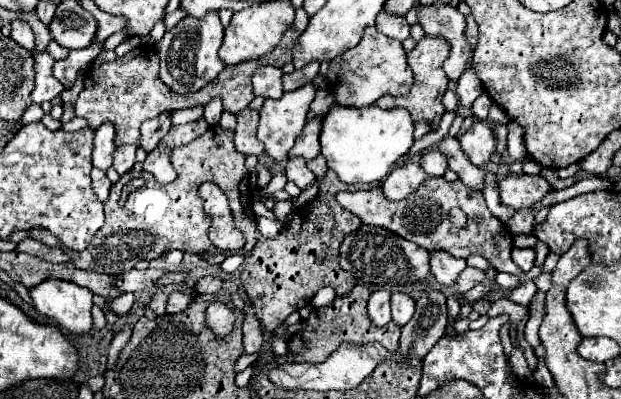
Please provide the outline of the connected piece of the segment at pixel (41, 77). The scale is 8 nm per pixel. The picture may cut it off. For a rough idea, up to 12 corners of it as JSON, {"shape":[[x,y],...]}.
{"shape":[[32,51],[36,89],[32,103],[54,101],[64,85],[52,75],[46,51]]}

